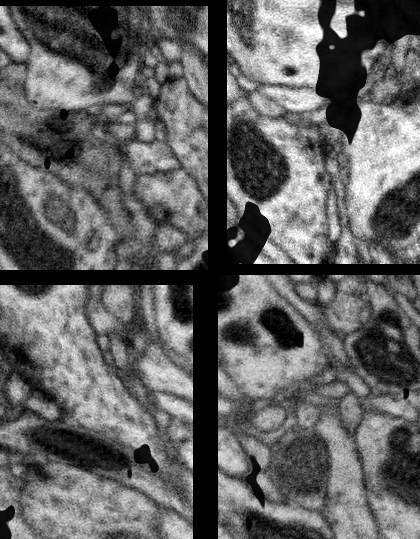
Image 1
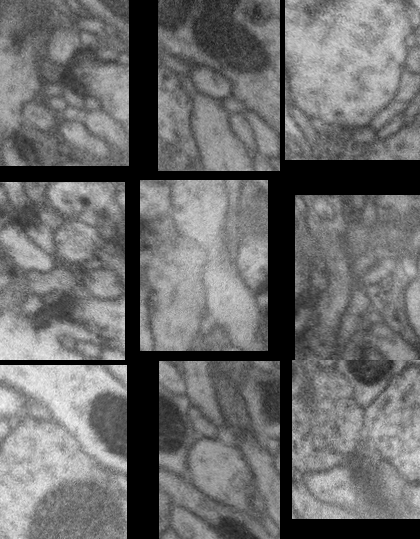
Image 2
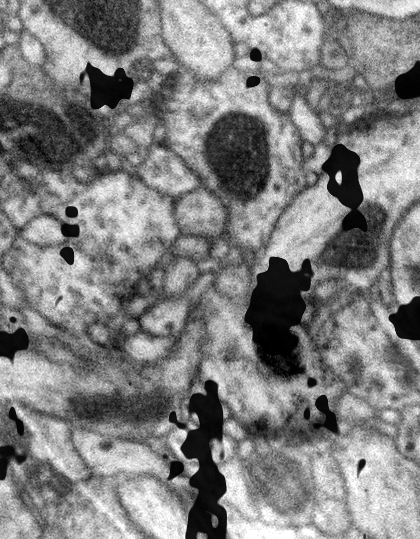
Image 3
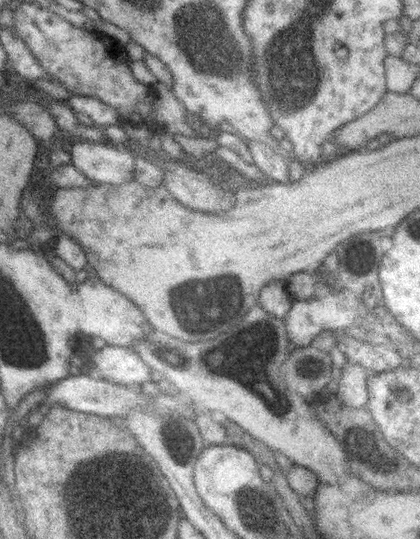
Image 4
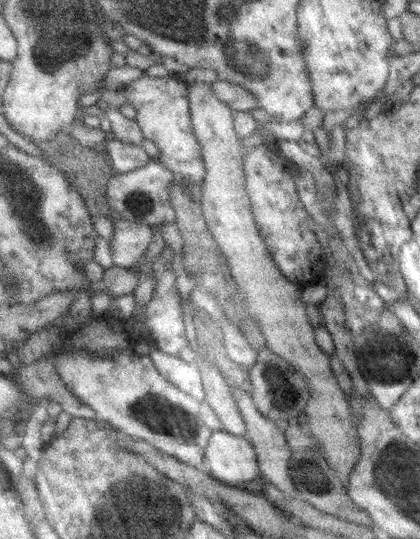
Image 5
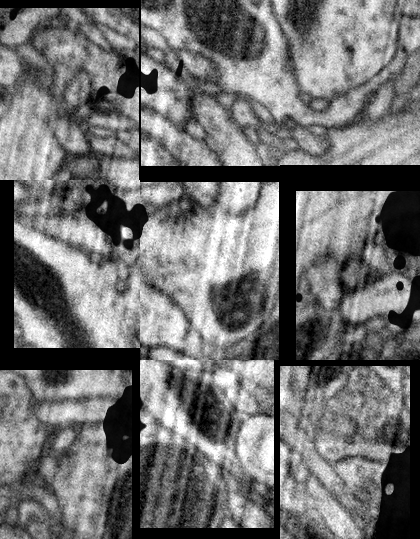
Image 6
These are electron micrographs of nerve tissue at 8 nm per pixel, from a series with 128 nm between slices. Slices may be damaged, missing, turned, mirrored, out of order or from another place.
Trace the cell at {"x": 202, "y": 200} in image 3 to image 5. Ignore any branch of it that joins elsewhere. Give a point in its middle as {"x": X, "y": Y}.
{"x": 142, "y": 196}

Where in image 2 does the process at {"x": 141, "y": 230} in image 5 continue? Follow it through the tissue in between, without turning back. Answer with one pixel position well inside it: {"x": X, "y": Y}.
{"x": 74, "y": 242}

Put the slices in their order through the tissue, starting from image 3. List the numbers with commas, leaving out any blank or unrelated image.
3, 1, 5, 2, 6, 4

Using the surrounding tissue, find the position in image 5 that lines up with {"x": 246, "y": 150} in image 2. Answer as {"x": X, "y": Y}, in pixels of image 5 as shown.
{"x": 243, "y": 156}

